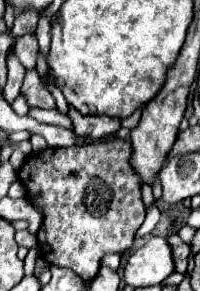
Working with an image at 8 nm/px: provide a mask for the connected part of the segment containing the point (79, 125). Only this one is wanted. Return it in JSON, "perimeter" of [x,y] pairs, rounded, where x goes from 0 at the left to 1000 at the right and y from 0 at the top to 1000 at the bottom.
{"perimeter":[[[345,364],[345,405],[360,405],[360,447],[390,467],[450,467],[470,481],[530,467],[530,460],[570,460],[600,447],[600,405],[560,405],[560,399],[420,399],[400,392],[380,371]]]}

